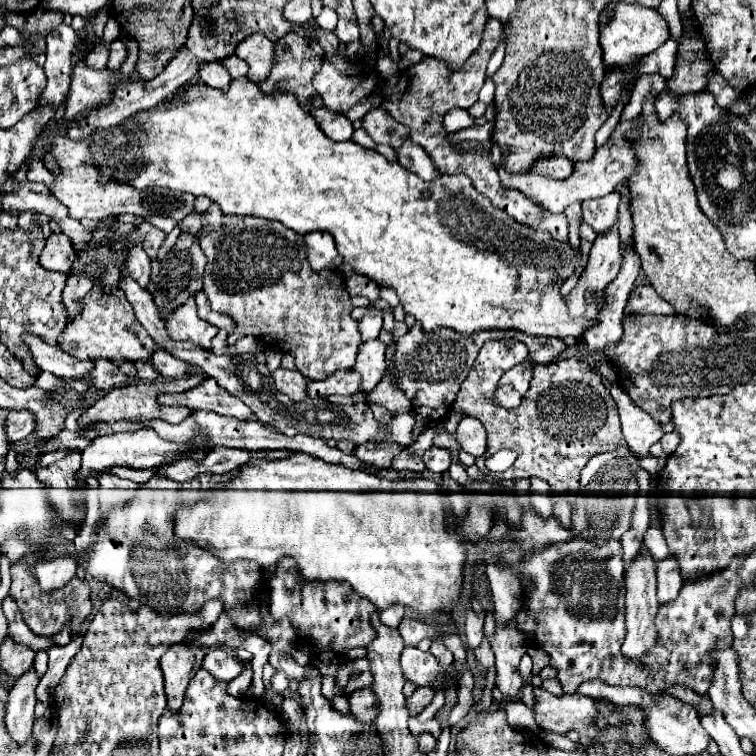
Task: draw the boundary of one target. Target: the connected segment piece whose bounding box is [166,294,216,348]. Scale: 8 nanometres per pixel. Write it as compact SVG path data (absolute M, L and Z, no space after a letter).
M194 294L174 312L166 316L166 330L170 338L174 340L192 340L194 344L200 344L202 348L210 348L212 338L216 336L216 328L208 322L204 322L196 314Z

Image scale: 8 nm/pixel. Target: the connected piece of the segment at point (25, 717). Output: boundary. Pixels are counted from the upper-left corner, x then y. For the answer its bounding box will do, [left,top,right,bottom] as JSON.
[6,670,38,744]

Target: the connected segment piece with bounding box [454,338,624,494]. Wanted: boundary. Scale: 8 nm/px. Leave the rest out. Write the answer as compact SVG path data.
M516 338L486 342L478 352L472 370L462 382L462 388L454 400L454 410L474 416L484 424L488 432L488 448L484 456L494 454L502 448L518 452L516 462L502 474L488 472L484 466L484 456L476 458L476 466L484 476L490 476L494 480L538 476L550 484L552 492L574 494L580 486L580 470L588 464L588 460L596 452L624 444L616 402L612 400L602 378L586 362L570 358L552 364L534 364L532 388L518 408L504 408L494 404L492 398L502 374L514 364L528 358L530 354L526 344Z

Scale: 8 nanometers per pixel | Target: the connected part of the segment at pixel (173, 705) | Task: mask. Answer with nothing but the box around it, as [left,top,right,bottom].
[160,644,198,712]

